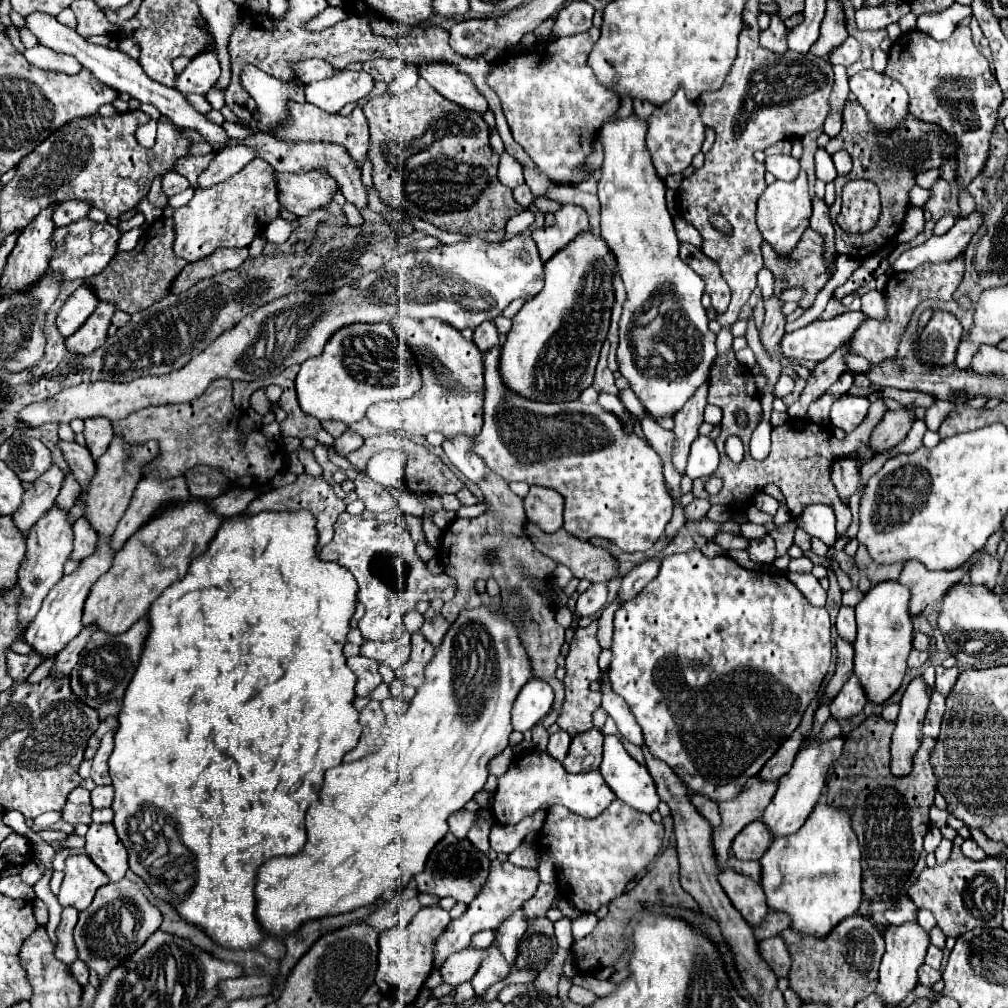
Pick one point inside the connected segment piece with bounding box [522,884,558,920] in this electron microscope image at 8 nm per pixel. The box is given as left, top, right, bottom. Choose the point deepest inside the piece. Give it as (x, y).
(541, 902)

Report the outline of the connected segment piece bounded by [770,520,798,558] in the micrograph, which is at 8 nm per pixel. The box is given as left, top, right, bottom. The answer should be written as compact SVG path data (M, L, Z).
M790 520L778 526L775 531L770 533L776 543L777 558L785 555L791 544L793 544L795 529L797 527L797 524L793 520Z

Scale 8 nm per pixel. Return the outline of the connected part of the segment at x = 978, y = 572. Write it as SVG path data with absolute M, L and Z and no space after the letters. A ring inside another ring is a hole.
M982 554L972 560L972 568L968 570L968 576L970 576L972 584L982 584L982 586L994 588L996 578L998 578L998 568L1000 568L1000 560L996 556Z

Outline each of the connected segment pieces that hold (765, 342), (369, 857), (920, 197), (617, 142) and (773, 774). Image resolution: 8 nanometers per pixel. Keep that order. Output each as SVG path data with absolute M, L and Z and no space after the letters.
M776 282L774 284L774 296L764 302L766 304L766 318L764 318L764 324L760 330L760 340L762 340L762 346L770 358L776 358L778 342L784 336L786 320L784 320L784 314L780 312L782 302L778 300L778 296L782 294L784 288L786 288L786 282Z
M480 606L474 610L464 610L458 620L452 624L452 628L448 630L448 634L444 636L440 648L436 650L432 662L426 666L426 682L416 690L416 696L410 702L410 708L404 716L404 733L401 733L388 742L386 746L382 746L382 750L378 750L376 754L370 754L354 764L340 764L336 768L330 768L324 774L324 784L318 792L318 802L312 802L308 812L306 812L306 830L308 830L308 840L302 848L302 852L298 852L296 856L276 856L270 858L268 862L264 862L258 868L258 876L256 876L256 886L254 886L254 896L256 896L256 918L262 926L262 930L268 936L276 936L280 940L284 940L288 934L298 932L306 922L310 920L318 920L318 918L326 918L326 916L336 916L336 914L346 914L352 912L356 908L362 906L370 906L374 904L386 890L404 890L410 882L412 876L416 876L418 872L424 870L426 858L430 854L430 850L446 836L448 832L448 824L446 818L464 808L466 802L472 800L472 796L482 790L486 778L488 778L488 762L498 756L506 746L508 746L508 736L512 732L512 724L510 724L510 710L512 704L520 692L520 688L532 678L532 670L530 670L530 660L528 654L520 642L520 634L518 628L506 618L504 610L500 612L490 612L488 608Z
M915 185L909 193L909 202L911 205L922 208L930 196L928 189L923 189Z
M638 116L608 122L600 130L604 146L602 178L598 182L598 198L602 204L602 240L616 258L616 268L626 286L626 302L620 316L618 370L642 402L644 410L654 418L672 418L708 382L710 368L716 358L716 334L708 328L706 308L702 306L704 280L680 260L680 242L674 232L672 218L666 210L666 184L654 174L650 152L646 150L646 122Z
M796 730L778 750L776 754L766 762L766 766L758 772L758 778L762 778L764 782L778 782L780 776L784 776L792 764L794 764L794 758L798 754L798 748L800 748L800 742L802 742L802 736L800 732Z

